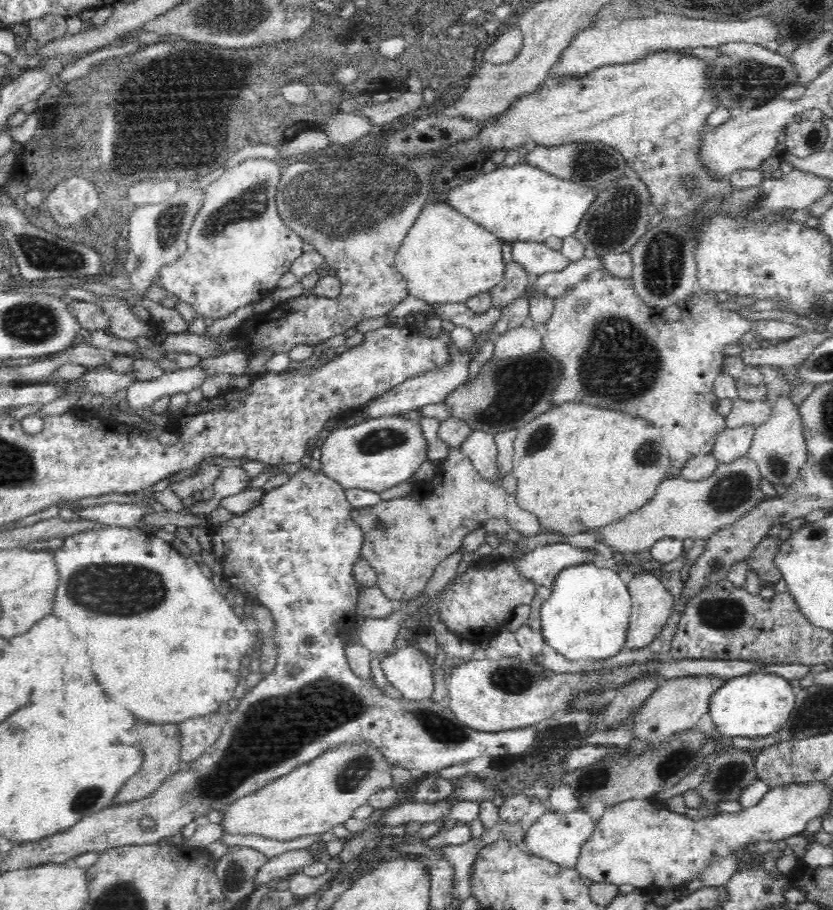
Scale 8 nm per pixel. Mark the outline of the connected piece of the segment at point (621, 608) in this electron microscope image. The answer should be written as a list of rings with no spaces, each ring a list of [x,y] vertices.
[[[592,561],[569,566],[556,576],[551,596],[541,605],[541,633],[568,660],[610,658],[624,649],[632,605],[618,572],[598,568]]]

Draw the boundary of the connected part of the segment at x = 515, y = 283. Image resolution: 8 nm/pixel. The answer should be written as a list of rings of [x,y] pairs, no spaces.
[[[509,261],[505,264],[503,279],[490,290],[492,305],[502,307],[512,303],[521,296],[532,284],[533,277],[517,262]]]

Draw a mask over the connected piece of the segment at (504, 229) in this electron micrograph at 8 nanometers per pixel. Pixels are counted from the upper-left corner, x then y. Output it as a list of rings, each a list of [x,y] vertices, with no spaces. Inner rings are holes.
[[[525,162],[478,174],[446,196],[449,208],[464,214],[503,242],[544,243],[550,237],[564,239],[574,235],[586,210],[596,200],[599,189],[558,178]]]

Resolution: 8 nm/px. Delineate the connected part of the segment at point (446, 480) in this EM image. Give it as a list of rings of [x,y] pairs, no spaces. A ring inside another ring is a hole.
[[[460,449],[448,451],[446,462],[438,468],[438,476],[430,481],[432,484],[422,492],[418,506],[402,506],[402,497],[352,512],[352,519],[365,533],[361,555],[376,572],[380,592],[392,601],[408,602],[420,596],[439,564],[462,547],[468,534],[492,518],[506,519],[512,530],[527,537],[535,535],[540,528],[536,517],[516,505],[515,496],[480,477],[472,461]]]

